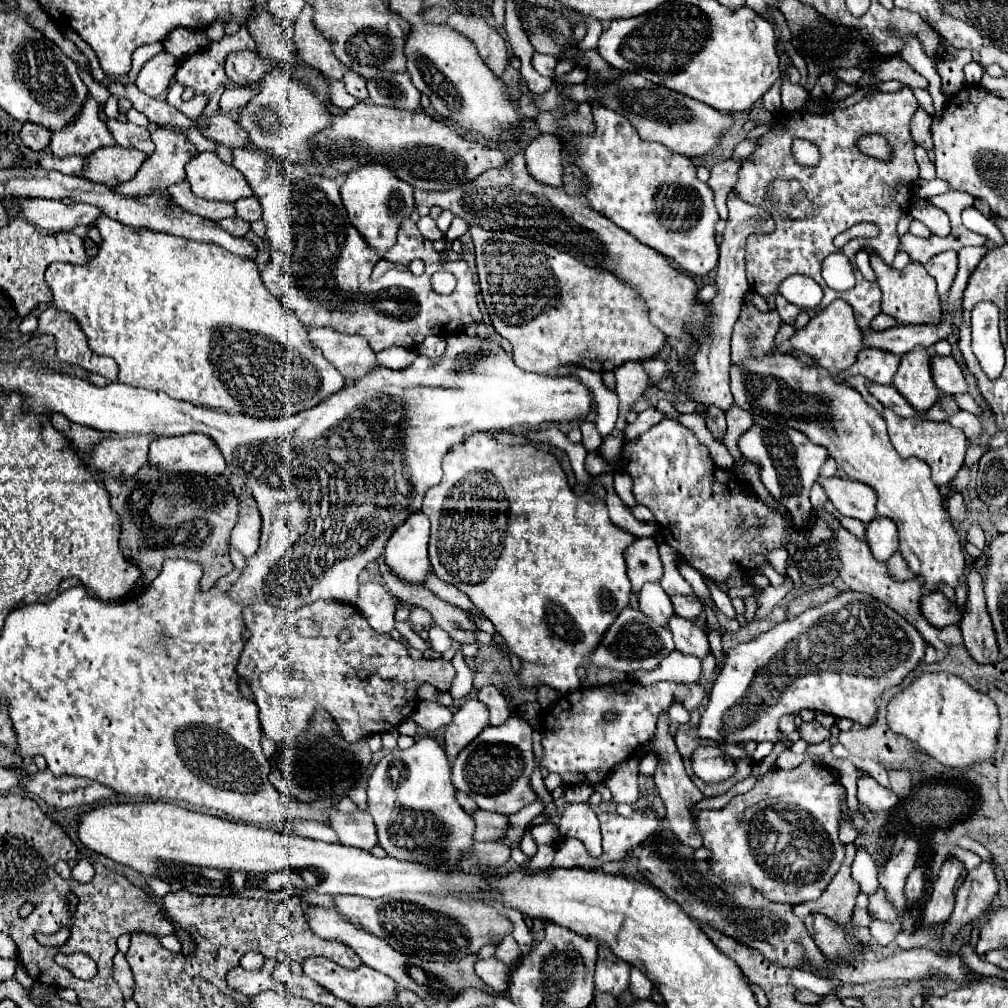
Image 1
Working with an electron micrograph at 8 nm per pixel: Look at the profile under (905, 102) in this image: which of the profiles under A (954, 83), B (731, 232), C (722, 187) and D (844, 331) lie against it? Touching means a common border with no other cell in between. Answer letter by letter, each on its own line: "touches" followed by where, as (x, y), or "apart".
A: apart
B: touches (752, 233)
C: touches (740, 170)
D: touches (850, 306)

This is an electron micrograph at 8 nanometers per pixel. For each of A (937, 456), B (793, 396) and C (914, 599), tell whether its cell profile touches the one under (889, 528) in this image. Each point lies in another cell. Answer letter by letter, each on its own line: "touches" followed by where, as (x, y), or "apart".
A: apart
B: touches (896, 528)
C: touches (872, 553)

